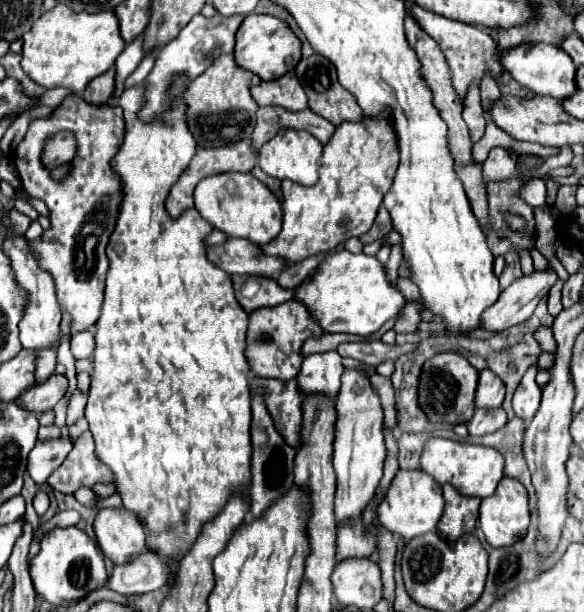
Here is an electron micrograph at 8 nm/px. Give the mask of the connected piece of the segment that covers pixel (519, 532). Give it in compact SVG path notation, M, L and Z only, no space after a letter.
M503 477L499 481L495 493L481 501L479 527L485 533L485 539L491 547L507 547L507 545L513 545L515 541L521 541L527 535L529 519L531 519L531 511L529 511L527 489L515 479Z

